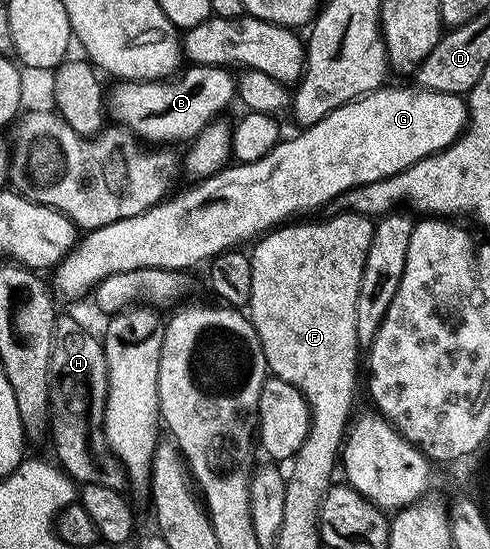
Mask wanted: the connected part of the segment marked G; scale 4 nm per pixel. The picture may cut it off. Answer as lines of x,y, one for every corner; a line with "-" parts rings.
384,85
379,90
333,109
312,127
302,128
297,133
300,135
292,139
284,138
268,155
257,161
228,165
216,175
192,182
195,184
188,191
181,192
176,199
164,198
162,203
156,203
137,217
125,217
121,221
113,221
113,225
86,232
78,240
77,246
53,268
54,290
59,290
67,299
79,299
86,291
87,294
94,292
102,279
117,273
136,271
142,267
186,272
187,267
195,267
203,262
206,264
223,251
243,245
246,239
254,240
294,220
298,211
315,211
326,203
328,206
349,189
387,179
401,173
406,167
412,167
427,155
444,151
463,134
469,122
464,96
411,87

